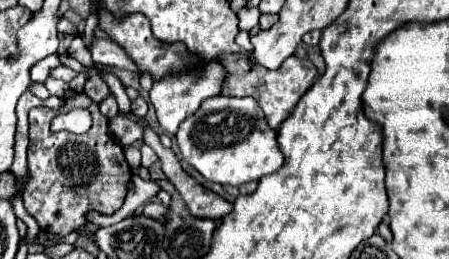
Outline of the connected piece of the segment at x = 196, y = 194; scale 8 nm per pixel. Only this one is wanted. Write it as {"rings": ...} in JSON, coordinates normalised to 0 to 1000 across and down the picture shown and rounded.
{"rings":[[[327,486],[323,502],[323,556],[336,564],[345,579],[345,595],[359,618],[359,656],[372,680],[372,695],[399,734],[399,749],[408,757],[408,772],[421,795],[421,819],[443,834],[443,842],[474,842],[474,849],[492,849],[497,834],[506,834],[519,811],[519,788],[506,780],[501,764],[492,764],[488,749],[461,734],[457,718],[448,718],[439,695],[430,695],[399,633],[394,602],[385,579],[363,571],[363,556],[354,548],[354,525]]]}

